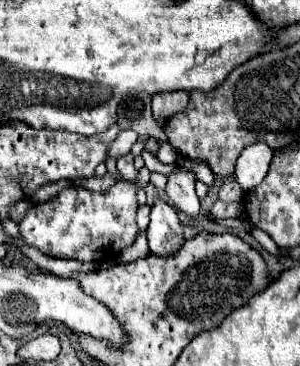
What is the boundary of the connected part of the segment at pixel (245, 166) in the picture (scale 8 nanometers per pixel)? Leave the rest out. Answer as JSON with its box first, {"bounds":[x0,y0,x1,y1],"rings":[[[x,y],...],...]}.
{"bounds":[234,143,274,193],"rings":[[[266,143],[248,145],[240,153],[240,157],[236,161],[236,169],[234,169],[234,179],[240,183],[244,193],[252,191],[254,187],[258,187],[262,183],[262,179],[268,173],[272,155],[274,153]]]}

